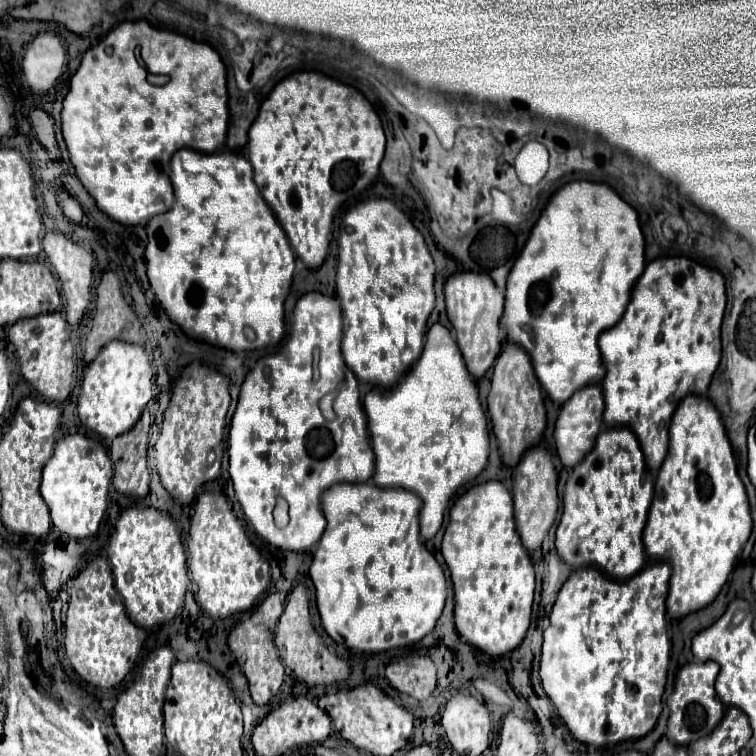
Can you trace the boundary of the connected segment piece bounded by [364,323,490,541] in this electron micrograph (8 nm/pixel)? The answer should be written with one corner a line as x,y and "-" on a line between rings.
440,323
432,325
426,335
424,351
410,373
388,393
382,393
378,389
368,391
368,395
364,397
364,409
368,417
370,443
376,455
374,483
380,487
402,487
420,495
420,537
424,541
432,539
442,527
444,511
458,487
476,479
478,473
486,467
490,445
488,419
482,411
476,383
464,365
462,353
452,333

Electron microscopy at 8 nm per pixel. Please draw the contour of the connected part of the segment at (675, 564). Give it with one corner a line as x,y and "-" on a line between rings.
688,395
680,401
672,425
670,425
670,447
668,455
658,471
654,485
654,499
648,513
648,523
644,527
644,549
654,561
664,561
672,567
670,591
666,599
666,613
672,619
682,619
708,607
720,589
724,587
734,563
748,541
752,531
752,517
748,507
746,489
738,477
736,461
732,455
730,441
726,437
720,413
708,397

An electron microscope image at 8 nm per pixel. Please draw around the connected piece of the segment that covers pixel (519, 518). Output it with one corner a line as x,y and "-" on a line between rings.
532,447
522,461
514,467
514,485
512,485
512,497
514,497
514,519
516,529
522,539
522,545
532,553
538,549
550,531
556,513
558,513
558,473
552,463
552,455
544,447

